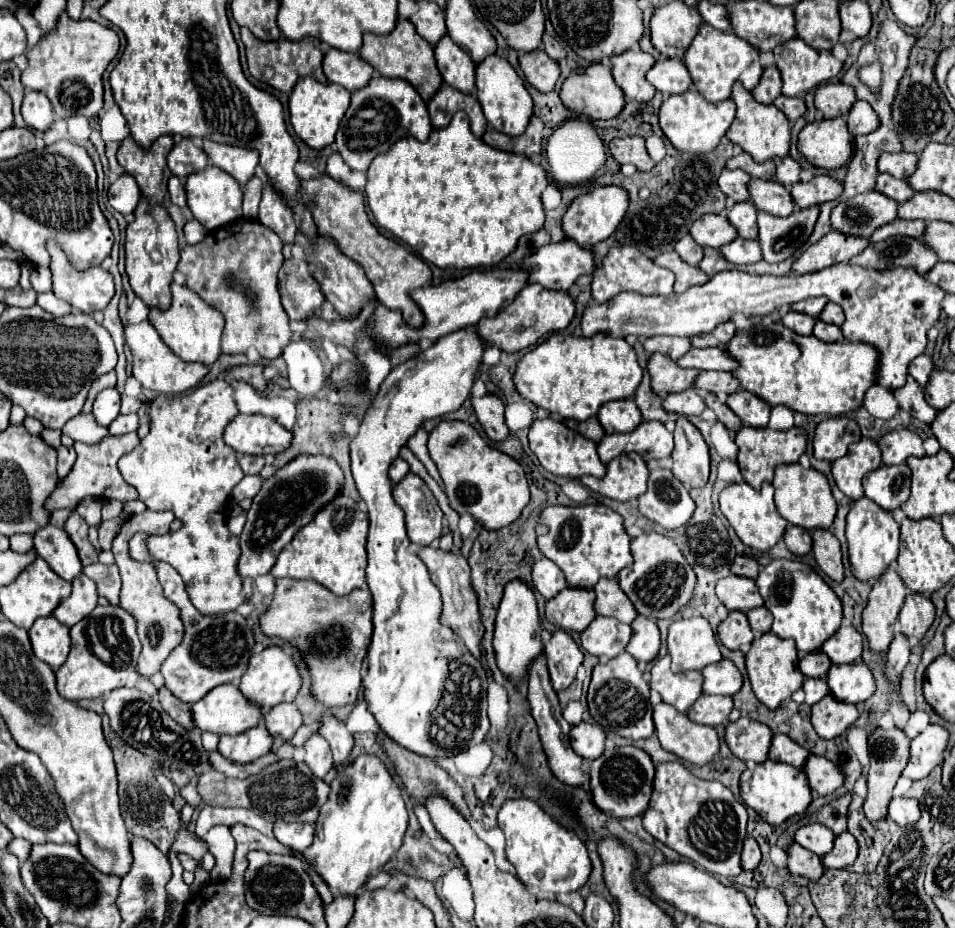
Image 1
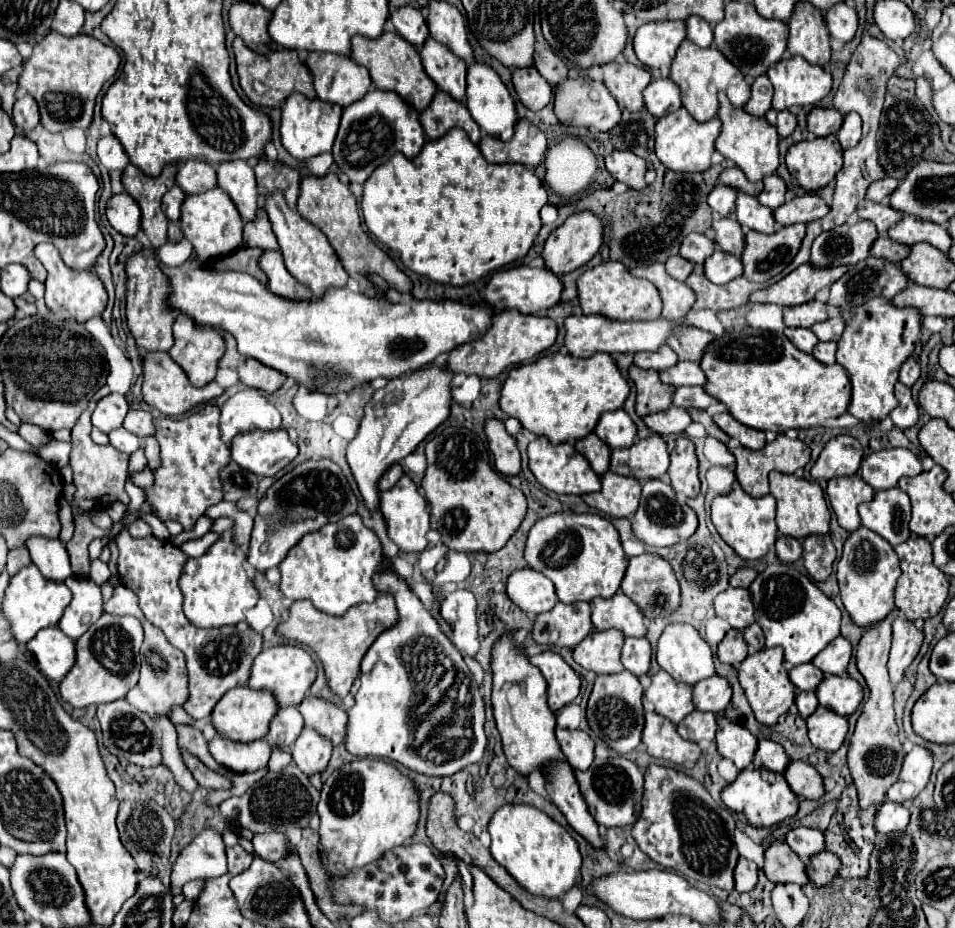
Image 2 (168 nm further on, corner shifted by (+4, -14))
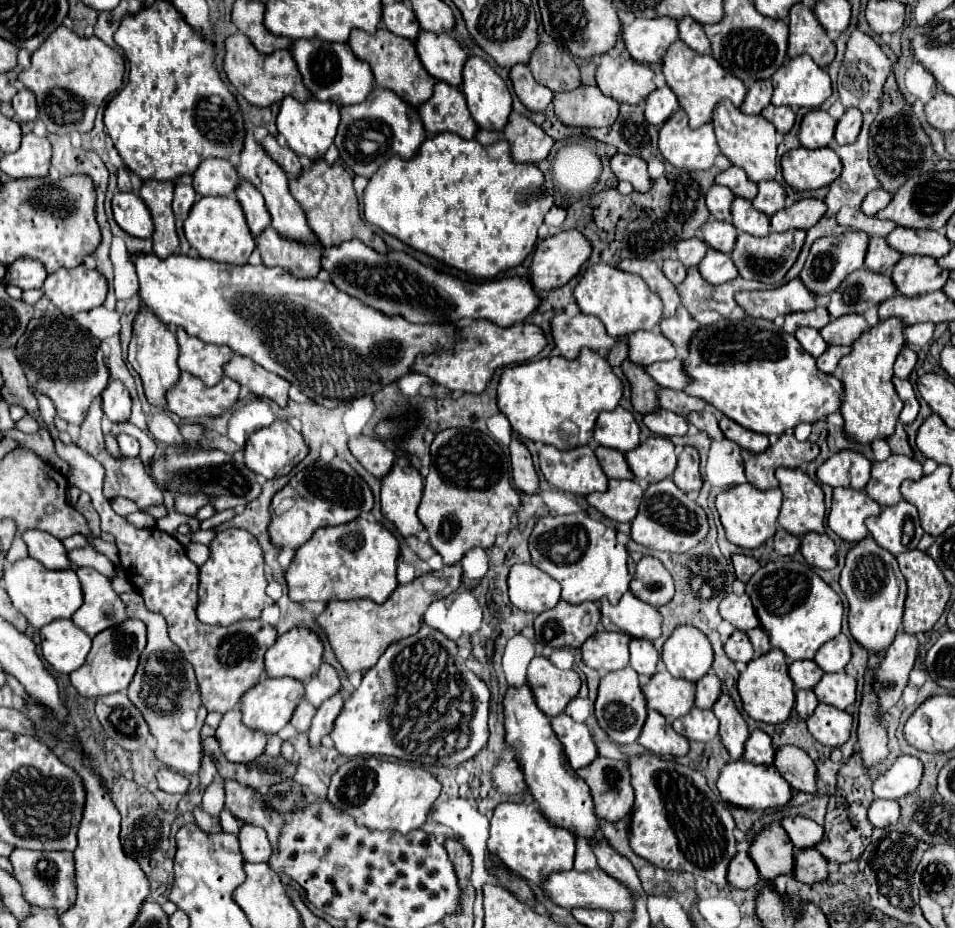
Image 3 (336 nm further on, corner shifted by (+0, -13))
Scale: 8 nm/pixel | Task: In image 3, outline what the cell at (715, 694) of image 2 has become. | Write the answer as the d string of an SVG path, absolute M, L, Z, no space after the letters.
M714 673L704 675L698 683L696 683L696 707L700 709L710 709L716 699L720 697L722 689L720 689L720 679Z

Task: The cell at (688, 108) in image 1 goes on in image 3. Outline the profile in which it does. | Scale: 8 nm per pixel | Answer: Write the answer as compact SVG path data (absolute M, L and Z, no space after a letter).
M684 111L674 113L662 125L658 133L658 149L668 163L690 171L710 169L720 153L712 123L692 129Z

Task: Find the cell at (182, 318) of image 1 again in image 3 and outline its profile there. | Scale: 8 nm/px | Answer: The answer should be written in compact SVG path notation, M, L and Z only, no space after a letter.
M182 327L176 329L176 341L182 355L182 371L200 377L208 387L224 377L224 363L232 359L232 349L226 345L208 345L188 335Z

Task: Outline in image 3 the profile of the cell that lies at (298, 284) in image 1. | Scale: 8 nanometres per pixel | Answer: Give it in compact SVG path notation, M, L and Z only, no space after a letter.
M266 227L258 237L258 251L264 265L290 269L296 277L316 277L320 271L322 247L318 243L300 243L284 239L274 227Z

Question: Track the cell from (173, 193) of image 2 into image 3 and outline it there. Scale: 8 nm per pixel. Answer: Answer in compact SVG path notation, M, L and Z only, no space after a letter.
M176 183L174 201L172 201L174 215L176 217L186 215L192 209L194 203L196 203L196 191L194 191L194 187L192 185L186 185L186 183Z

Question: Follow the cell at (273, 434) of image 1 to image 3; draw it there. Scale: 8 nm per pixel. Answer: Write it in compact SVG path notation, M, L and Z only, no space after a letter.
M274 421L270 427L264 427L248 437L244 449L244 463L254 473L264 475L266 479L274 479L274 477L288 475L308 455L308 451L310 449L304 443L302 433L298 433L288 421Z

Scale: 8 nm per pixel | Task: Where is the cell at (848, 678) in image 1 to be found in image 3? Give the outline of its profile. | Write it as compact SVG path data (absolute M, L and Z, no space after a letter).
M844 671L824 675L822 681L814 687L814 693L820 703L834 705L838 709L848 709L856 699L856 679Z

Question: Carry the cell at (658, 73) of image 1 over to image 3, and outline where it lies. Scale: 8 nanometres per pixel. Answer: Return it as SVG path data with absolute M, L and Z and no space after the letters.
M662 87L652 91L646 97L646 107L644 107L644 117L650 125L662 125L668 117L672 117L672 113L676 113L680 109L676 95L672 93L672 89Z

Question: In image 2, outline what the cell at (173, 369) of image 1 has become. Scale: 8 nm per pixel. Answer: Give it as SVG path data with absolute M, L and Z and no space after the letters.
M148 352L148 354L144 354L142 370L144 370L142 372L142 376L144 376L144 382L142 382L144 402L150 408L160 410L166 416L180 416L180 414L188 412L190 408L194 408L198 404L204 404L204 402L210 402L210 400L214 400L216 396L220 396L224 392L224 388L220 388L216 382L210 382L202 388L192 386L186 378L184 370L166 352Z

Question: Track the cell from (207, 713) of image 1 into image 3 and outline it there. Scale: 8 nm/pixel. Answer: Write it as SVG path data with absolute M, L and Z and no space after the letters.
M276 677L276 679L264 679L260 685L252 687L242 697L242 721L250 729L260 729L264 733L278 733L292 717L294 709L304 697L304 683L292 681L292 677Z

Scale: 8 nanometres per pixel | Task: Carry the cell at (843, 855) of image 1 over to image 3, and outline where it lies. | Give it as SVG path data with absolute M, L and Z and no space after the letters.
M802 849L794 855L794 877L802 883L818 883L828 877L826 859L816 849Z

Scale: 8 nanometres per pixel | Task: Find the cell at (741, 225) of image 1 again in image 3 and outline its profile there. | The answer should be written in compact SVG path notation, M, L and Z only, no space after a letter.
M712 221L712 223L704 223L700 227L702 231L702 239L708 247L722 251L722 253L732 253L734 243L736 243L736 229L732 227L732 223L728 221Z

